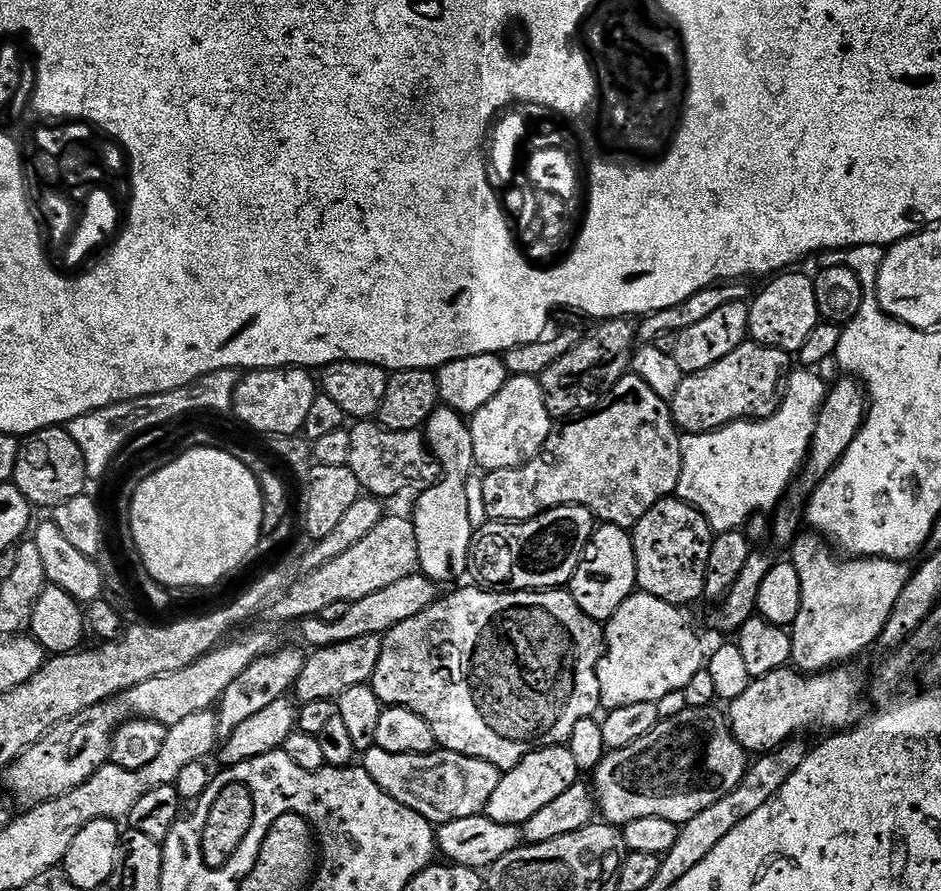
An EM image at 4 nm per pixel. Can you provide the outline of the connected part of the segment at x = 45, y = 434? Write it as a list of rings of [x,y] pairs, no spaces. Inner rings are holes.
[[[57,426],[40,428],[21,439],[18,466],[14,466],[11,483],[16,485],[16,489],[28,499],[29,504],[37,509],[51,510],[62,506],[62,502],[70,502],[70,498],[85,495],[87,488],[84,487],[90,484],[90,477],[86,474],[86,458],[82,458],[82,450],[78,450],[78,442],[74,442],[74,438],[70,438],[67,427]]]

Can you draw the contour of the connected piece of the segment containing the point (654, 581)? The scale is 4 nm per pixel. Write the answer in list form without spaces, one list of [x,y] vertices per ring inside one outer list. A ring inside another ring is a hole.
[[[675,498],[660,500],[636,523],[636,527],[631,529],[631,534],[636,559],[636,587],[639,591],[677,606],[692,604],[704,596],[706,570],[710,562],[710,546],[714,533],[706,518],[693,504]]]

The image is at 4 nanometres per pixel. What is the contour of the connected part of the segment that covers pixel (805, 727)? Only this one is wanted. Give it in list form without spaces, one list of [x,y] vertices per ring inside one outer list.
[[[789,666],[786,668],[779,668],[774,670],[770,674],[765,676],[758,676],[753,679],[750,686],[746,686],[746,691],[738,698],[734,698],[726,708],[726,715],[728,717],[728,725],[732,727],[732,733],[734,738],[744,747],[745,752],[749,754],[763,754],[765,752],[773,752],[780,744],[786,743],[787,740],[799,737],[800,732],[812,732],[815,728],[832,728],[828,730],[848,730],[853,727],[861,719],[860,716],[860,695],[864,692],[864,684],[860,681],[858,673],[852,669],[852,666],[837,666],[827,672],[821,672],[819,674],[805,674],[795,667]]]

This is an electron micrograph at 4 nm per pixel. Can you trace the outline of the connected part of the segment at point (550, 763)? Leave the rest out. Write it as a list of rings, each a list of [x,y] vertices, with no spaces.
[[[568,747],[539,748],[529,756],[523,756],[513,768],[501,775],[498,790],[490,794],[486,815],[494,822],[522,826],[530,818],[534,818],[534,814],[538,814],[542,806],[554,802],[558,794],[563,794],[570,790],[570,786],[577,784],[580,775],[580,767],[574,762],[574,754],[570,754]]]

